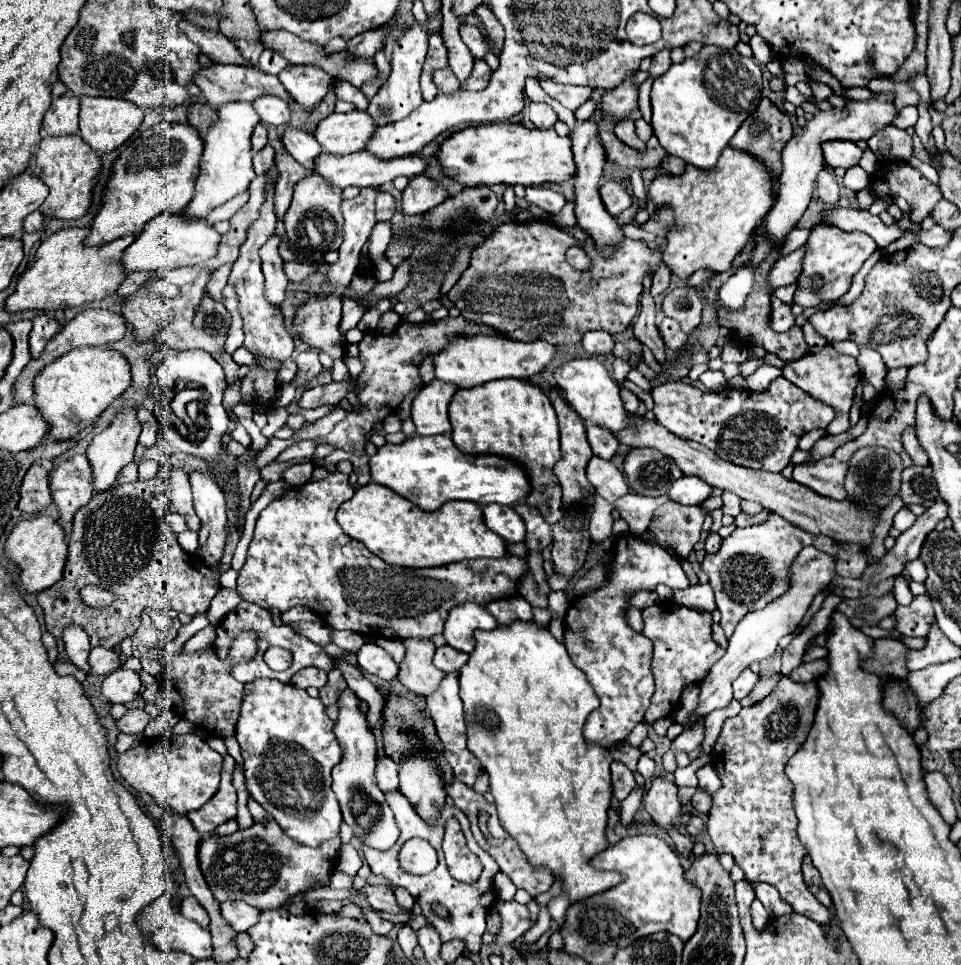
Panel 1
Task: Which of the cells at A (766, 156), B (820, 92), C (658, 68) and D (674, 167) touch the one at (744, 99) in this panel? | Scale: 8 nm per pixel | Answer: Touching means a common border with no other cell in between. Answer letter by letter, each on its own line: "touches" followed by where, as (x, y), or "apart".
A: touches (743, 121)
B: apart
C: touches (663, 73)
D: touches (679, 158)

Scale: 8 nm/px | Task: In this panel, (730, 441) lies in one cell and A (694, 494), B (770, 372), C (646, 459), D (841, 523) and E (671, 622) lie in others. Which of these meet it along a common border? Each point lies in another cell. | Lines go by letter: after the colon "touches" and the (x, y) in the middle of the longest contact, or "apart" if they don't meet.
A: apart
B: touches (766, 388)
C: apart
D: touches (713, 451)
E: apart

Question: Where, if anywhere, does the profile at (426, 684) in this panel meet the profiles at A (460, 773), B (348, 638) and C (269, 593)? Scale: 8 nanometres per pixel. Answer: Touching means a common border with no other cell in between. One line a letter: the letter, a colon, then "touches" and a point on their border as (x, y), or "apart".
A: touches (438, 685)
B: apart
C: touches (416, 638)

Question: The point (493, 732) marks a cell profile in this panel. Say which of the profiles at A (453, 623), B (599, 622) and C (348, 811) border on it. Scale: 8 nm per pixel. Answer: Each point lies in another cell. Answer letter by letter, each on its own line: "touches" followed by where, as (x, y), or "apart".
A: touches (481, 629)
B: touches (596, 695)
C: apart

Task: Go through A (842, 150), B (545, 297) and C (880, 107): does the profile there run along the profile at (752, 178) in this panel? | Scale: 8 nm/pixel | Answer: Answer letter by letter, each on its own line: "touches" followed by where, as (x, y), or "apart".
A: apart
B: touches (661, 256)
C: touches (770, 208)

